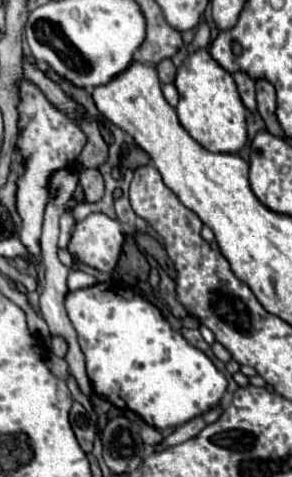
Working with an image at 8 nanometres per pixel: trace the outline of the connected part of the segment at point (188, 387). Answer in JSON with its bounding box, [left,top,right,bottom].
[65,281,227,429]

